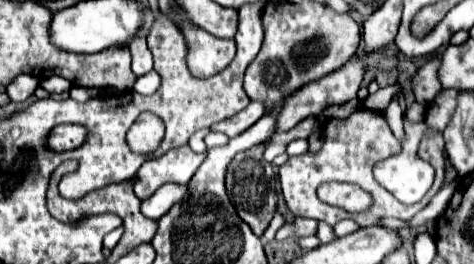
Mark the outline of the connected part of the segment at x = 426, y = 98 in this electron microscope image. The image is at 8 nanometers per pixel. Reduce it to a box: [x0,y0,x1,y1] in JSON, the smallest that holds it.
[413,59,443,105]

